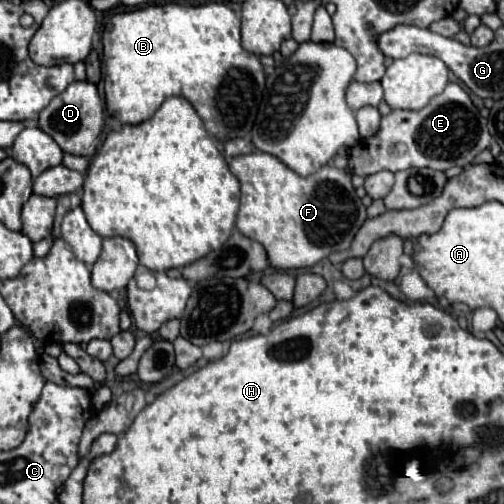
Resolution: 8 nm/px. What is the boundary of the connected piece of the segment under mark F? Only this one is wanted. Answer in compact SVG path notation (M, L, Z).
M261 151L233 157L229 169L241 181L241 207L237 213L237 229L245 237L259 241L265 247L269 263L275 269L287 271L313 267L321 259L329 257L333 251L345 251L367 219L365 205L355 195L355 187L351 185L351 173L345 169L325 165L309 177L301 177L295 171L291 171L285 163L281 163L277 157Z

